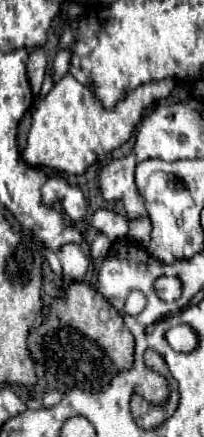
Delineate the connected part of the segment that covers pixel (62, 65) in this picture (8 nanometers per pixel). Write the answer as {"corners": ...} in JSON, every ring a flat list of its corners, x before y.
{"corners":[[64,48,64,50,58,52,58,56,54,60,54,66,52,66,52,70,54,70,54,82,60,80,70,70,70,60,72,60,72,50,70,48]]}

